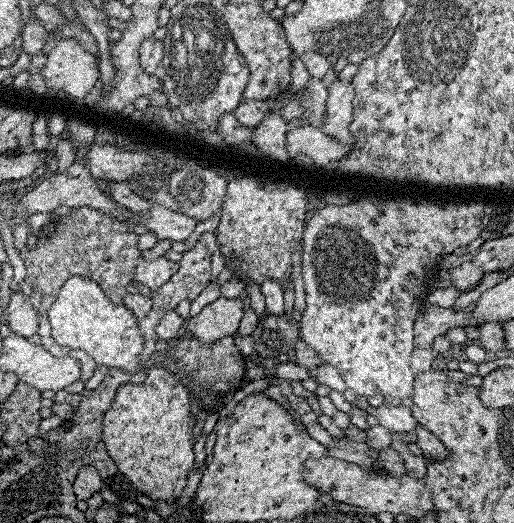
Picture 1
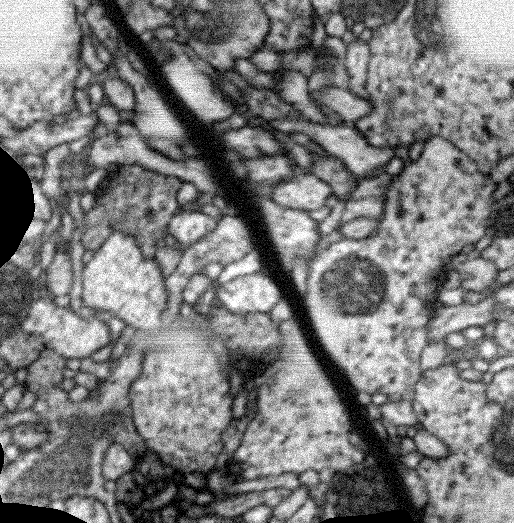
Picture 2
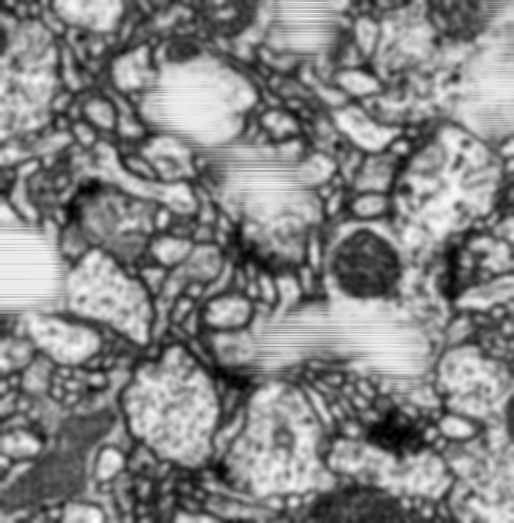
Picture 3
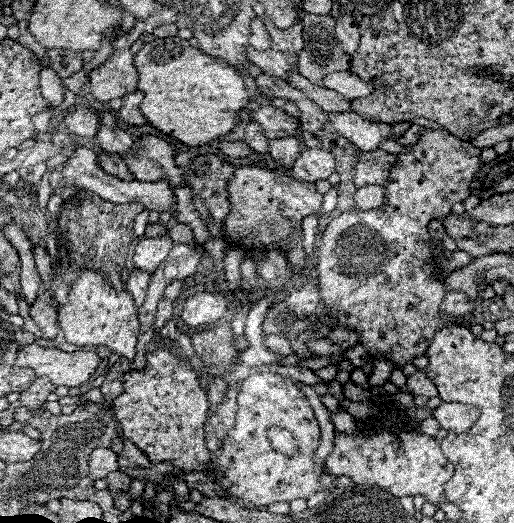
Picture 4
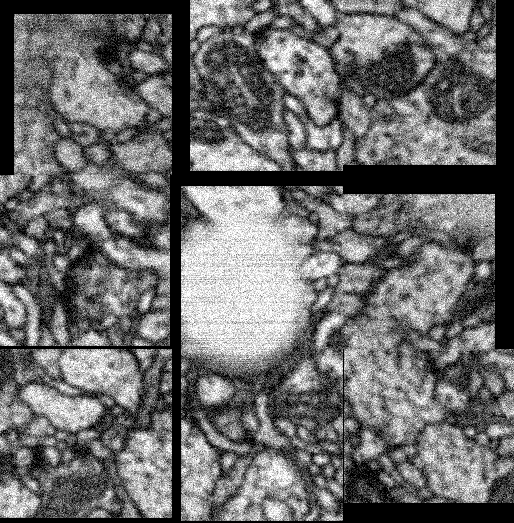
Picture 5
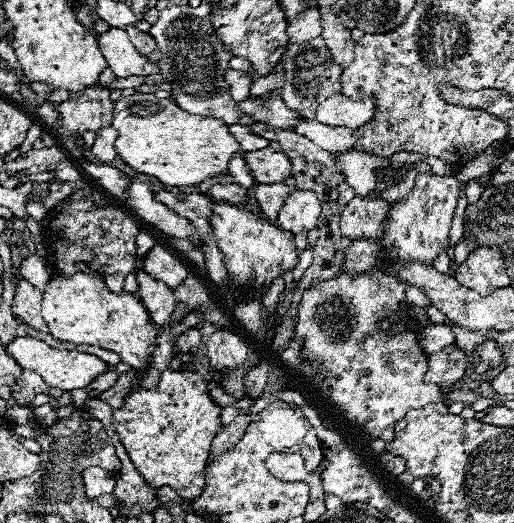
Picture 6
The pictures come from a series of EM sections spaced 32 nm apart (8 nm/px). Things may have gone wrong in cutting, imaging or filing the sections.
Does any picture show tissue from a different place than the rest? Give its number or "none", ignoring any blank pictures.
none

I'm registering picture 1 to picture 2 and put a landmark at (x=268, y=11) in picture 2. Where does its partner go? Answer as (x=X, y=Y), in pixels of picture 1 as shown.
(x=248, y=59)

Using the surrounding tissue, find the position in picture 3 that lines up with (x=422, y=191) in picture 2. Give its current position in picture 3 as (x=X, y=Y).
(x=428, y=169)

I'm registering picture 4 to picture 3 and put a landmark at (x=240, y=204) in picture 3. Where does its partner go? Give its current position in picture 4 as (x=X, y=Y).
(x=226, y=197)

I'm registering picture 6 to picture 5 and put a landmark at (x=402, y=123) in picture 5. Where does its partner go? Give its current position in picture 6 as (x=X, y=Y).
(x=386, y=62)

